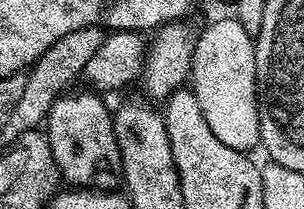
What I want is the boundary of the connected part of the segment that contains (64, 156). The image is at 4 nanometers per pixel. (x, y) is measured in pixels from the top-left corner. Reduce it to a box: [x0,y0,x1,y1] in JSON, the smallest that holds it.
[46,93,124,191]

